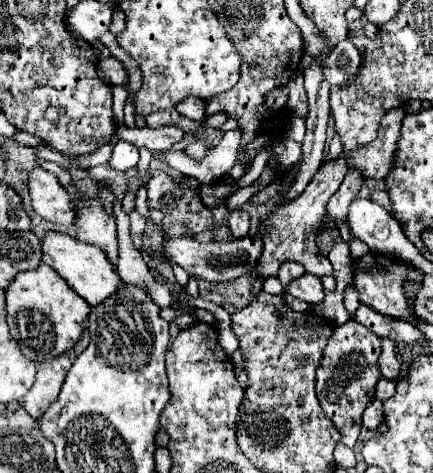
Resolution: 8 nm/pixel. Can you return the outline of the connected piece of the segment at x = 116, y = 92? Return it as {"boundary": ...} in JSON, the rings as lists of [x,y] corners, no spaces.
{"boundary":[[[113,86],[113,110],[115,110],[115,118],[117,122],[123,120],[123,104],[127,100],[127,92],[123,86]]]}

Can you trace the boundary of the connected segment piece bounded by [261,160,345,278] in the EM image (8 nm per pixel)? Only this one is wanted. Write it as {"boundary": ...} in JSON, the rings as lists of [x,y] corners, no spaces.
{"boundary":[[[327,160],[325,168],[317,170],[311,184],[305,188],[305,192],[297,200],[291,200],[289,204],[283,204],[281,208],[271,210],[267,214],[267,218],[263,218],[261,224],[271,224],[269,240],[265,242],[265,248],[263,248],[263,254],[261,254],[261,272],[265,272],[265,278],[267,276],[277,276],[277,268],[285,260],[301,262],[305,266],[305,270],[313,272],[315,276],[333,274],[331,262],[319,252],[315,236],[317,226],[321,223],[325,212],[327,212],[325,210],[327,200],[337,192],[343,176],[345,176],[345,160],[335,160],[335,162]]]}

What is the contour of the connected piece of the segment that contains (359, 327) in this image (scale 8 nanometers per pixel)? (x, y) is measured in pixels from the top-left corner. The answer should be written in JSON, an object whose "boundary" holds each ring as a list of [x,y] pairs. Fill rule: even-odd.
{"boundary":[[[353,320],[335,328],[335,342],[329,342],[321,364],[317,368],[317,398],[327,414],[327,418],[335,424],[341,434],[341,442],[349,448],[357,444],[361,432],[361,416],[365,406],[375,398],[375,386],[381,378],[379,370],[379,354],[381,354],[381,338],[375,336],[363,324]]]}

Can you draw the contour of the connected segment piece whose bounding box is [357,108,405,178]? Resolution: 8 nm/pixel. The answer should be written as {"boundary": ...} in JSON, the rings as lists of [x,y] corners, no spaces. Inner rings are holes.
{"boundary":[[[397,108],[381,120],[381,132],[377,144],[373,148],[365,148],[361,156],[357,156],[357,168],[365,172],[367,178],[387,178],[395,166],[397,142],[401,140],[401,122],[405,114],[403,108]]]}

